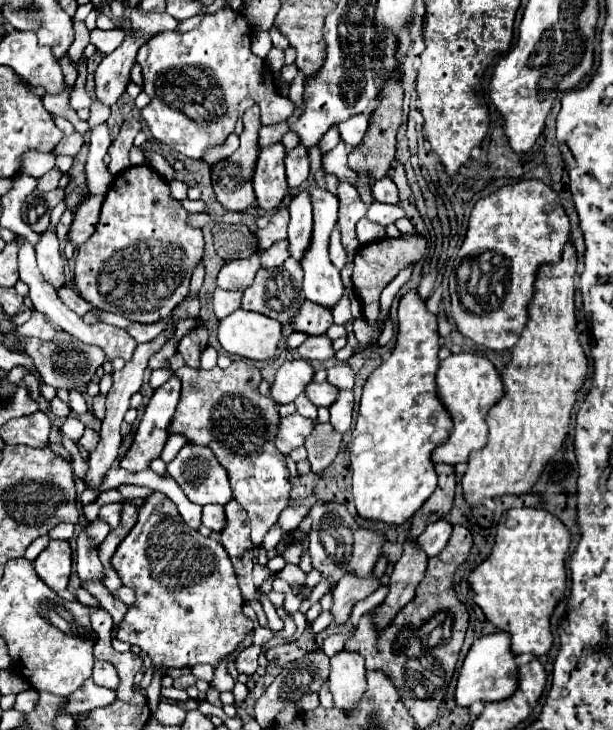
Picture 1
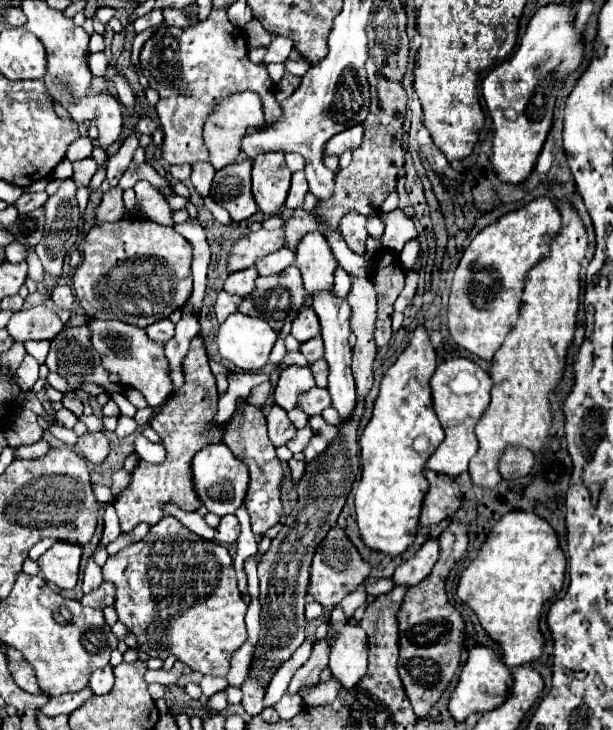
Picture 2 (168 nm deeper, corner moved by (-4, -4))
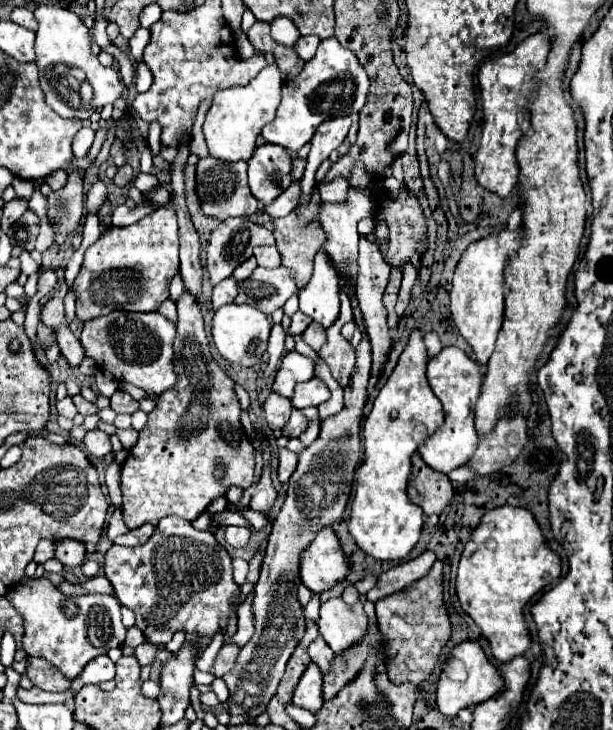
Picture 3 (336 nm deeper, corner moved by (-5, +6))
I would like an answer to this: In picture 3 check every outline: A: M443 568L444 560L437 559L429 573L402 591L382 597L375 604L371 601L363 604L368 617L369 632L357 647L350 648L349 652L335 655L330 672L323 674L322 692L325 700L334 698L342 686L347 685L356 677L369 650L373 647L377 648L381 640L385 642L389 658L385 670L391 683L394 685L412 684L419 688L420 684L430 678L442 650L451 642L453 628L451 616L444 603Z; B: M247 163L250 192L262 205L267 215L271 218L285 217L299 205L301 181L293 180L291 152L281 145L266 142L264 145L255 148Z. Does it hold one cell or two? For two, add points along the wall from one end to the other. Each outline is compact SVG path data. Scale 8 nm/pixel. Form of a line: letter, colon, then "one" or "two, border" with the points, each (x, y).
A: two, border (375, 604), (376, 628), (383, 639)
B: two, border (293, 180), (280, 194), (262, 207)

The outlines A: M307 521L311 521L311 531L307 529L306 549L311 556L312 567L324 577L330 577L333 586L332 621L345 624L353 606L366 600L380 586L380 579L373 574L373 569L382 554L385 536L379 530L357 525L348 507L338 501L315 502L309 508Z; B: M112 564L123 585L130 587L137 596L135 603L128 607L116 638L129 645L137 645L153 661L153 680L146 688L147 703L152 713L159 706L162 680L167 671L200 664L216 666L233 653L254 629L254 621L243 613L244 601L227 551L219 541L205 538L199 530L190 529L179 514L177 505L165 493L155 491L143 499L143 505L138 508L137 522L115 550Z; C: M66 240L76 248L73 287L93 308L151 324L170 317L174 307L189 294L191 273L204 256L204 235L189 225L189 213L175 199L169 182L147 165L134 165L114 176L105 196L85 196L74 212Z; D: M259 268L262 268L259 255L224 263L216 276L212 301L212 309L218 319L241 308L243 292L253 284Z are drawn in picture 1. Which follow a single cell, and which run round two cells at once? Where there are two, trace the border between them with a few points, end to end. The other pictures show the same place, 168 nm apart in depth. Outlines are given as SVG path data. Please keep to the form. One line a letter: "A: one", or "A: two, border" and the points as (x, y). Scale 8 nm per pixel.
A: two, border (372, 574), (362, 577), (356, 573), (348, 572), (333, 587)
B: one
C: two, border (104, 196), (100, 205), (96, 227), (87, 240), (77, 249)
D: two, border (216, 288), (219, 287), (226, 290), (240, 289), (243, 291)

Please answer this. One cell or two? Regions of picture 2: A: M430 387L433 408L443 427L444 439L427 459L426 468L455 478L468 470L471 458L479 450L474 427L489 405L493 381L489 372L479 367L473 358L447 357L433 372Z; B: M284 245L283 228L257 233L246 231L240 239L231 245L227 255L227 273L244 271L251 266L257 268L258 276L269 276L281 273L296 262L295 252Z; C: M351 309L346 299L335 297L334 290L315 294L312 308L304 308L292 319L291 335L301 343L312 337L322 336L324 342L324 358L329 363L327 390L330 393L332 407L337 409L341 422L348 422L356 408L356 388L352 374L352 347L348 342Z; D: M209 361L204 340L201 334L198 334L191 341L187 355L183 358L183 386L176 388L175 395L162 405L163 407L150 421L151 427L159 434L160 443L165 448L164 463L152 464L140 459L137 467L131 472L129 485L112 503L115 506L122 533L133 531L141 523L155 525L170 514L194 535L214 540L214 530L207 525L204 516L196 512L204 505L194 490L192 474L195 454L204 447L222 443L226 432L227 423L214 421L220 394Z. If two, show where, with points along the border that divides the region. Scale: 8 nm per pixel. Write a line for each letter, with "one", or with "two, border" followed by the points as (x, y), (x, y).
A: one
B: two, border (283, 247), (260, 258), (254, 265)
C: two, border (312, 307), (319, 322), (320, 335)
D: two, border (195, 512), (186, 512), (176, 504), (168, 503), (164, 508), (170, 513)

